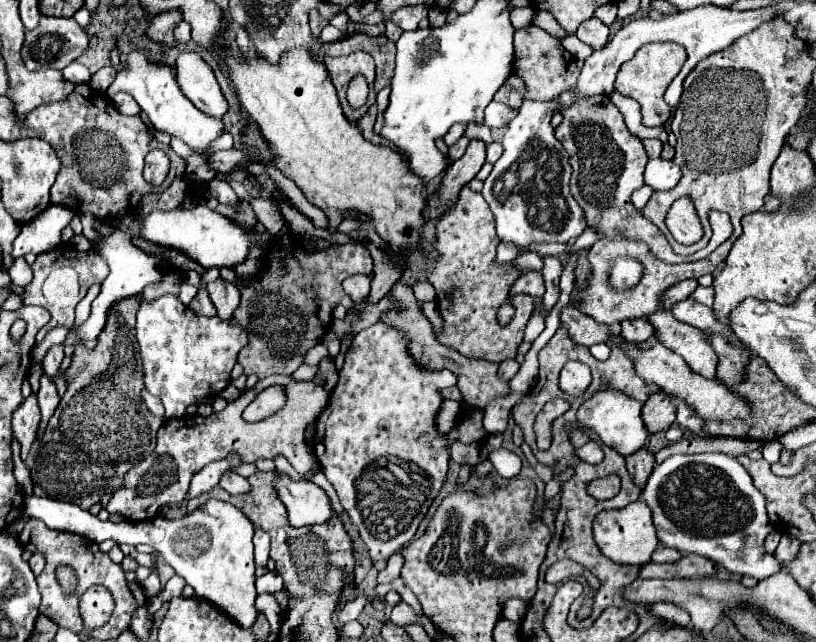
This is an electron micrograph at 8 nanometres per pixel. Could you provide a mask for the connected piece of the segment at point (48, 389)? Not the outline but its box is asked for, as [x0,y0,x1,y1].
[38,374,60,436]

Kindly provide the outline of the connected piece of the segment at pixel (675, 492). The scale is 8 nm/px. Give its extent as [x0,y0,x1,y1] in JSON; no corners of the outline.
[640,454,780,578]

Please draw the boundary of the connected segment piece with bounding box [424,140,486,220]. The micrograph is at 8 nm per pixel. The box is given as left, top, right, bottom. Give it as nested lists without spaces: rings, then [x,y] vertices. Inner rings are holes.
[[[470,140],[466,154],[446,168],[438,192],[432,198],[428,198],[428,208],[424,210],[426,220],[442,216],[446,212],[446,206],[458,198],[460,188],[480,172],[484,162],[486,162],[486,144],[482,140]]]

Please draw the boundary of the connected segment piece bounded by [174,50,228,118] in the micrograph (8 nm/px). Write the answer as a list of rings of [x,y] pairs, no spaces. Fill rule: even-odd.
[[[182,50],[174,62],[174,76],[184,96],[204,114],[220,118],[228,110],[212,68],[200,58],[198,52]]]

